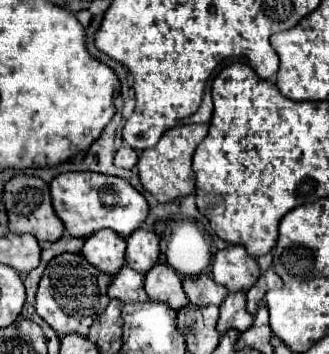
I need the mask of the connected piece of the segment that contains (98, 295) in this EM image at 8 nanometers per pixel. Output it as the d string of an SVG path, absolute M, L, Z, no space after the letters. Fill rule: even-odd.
M61 254L53 258L43 272L37 290L35 310L59 336L67 336L67 334L87 336L93 318L105 312L109 304L109 296L107 296L109 282L111 276L99 272L81 254Z

